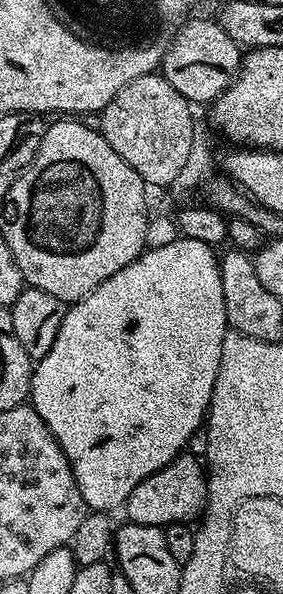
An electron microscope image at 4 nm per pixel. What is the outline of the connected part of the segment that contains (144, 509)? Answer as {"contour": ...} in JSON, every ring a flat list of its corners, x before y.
{"contour":[[184,452,165,464,165,468,153,472,153,476,141,480,141,484,137,484,133,492,129,492,125,503,125,518,127,522,166,528,174,522,194,523,206,507,207,475,204,463,200,459,198,462,191,452]]}

